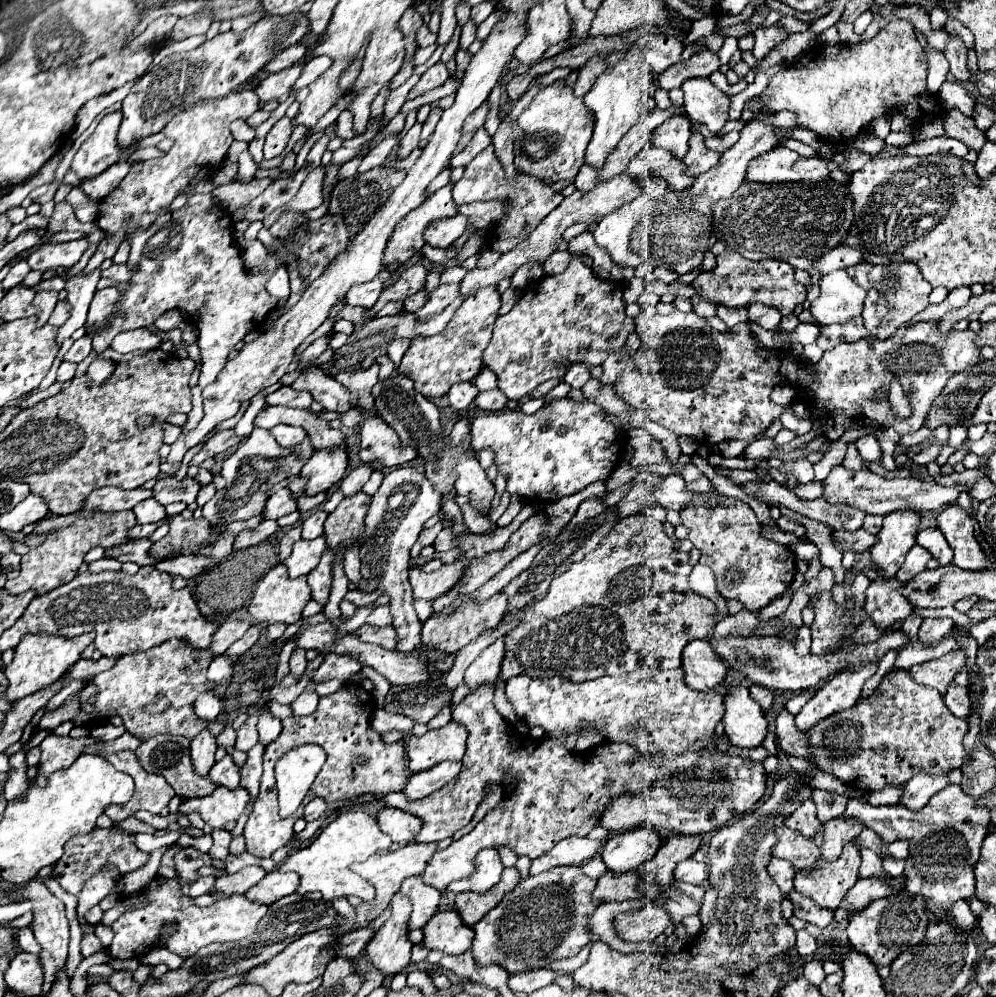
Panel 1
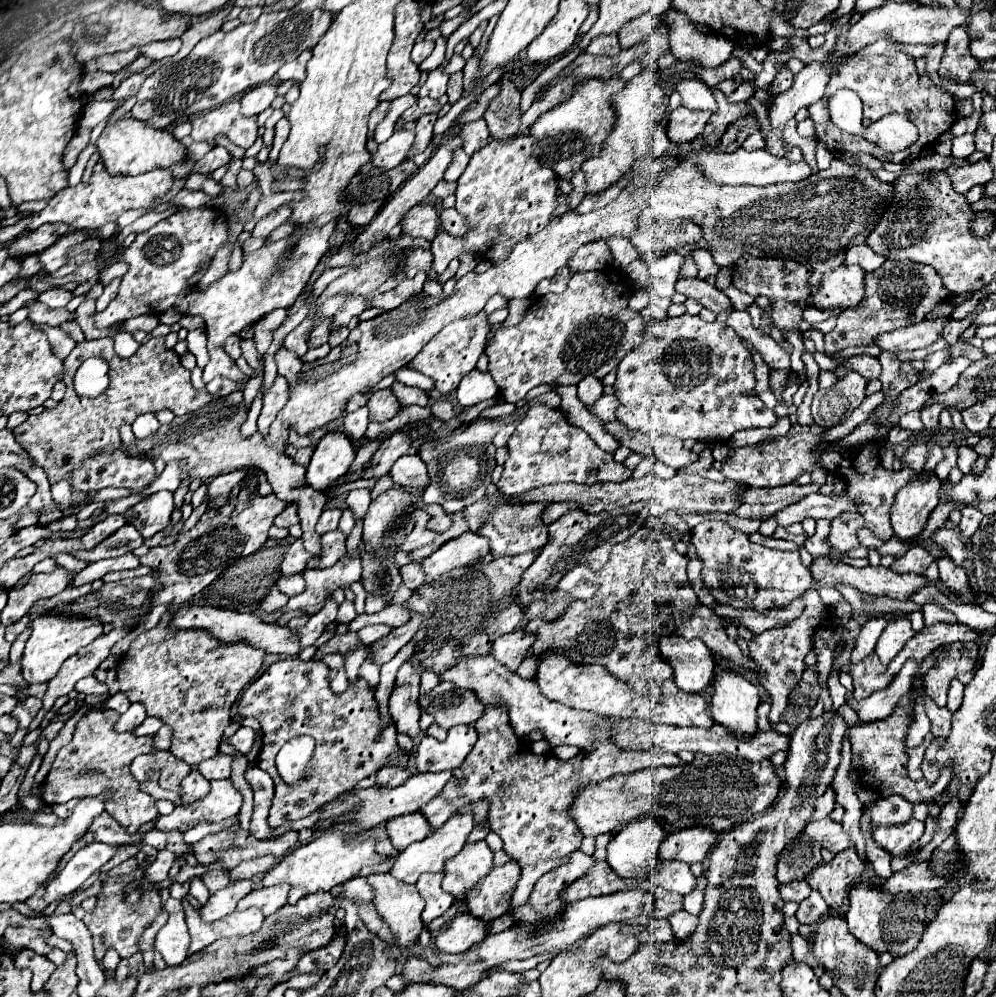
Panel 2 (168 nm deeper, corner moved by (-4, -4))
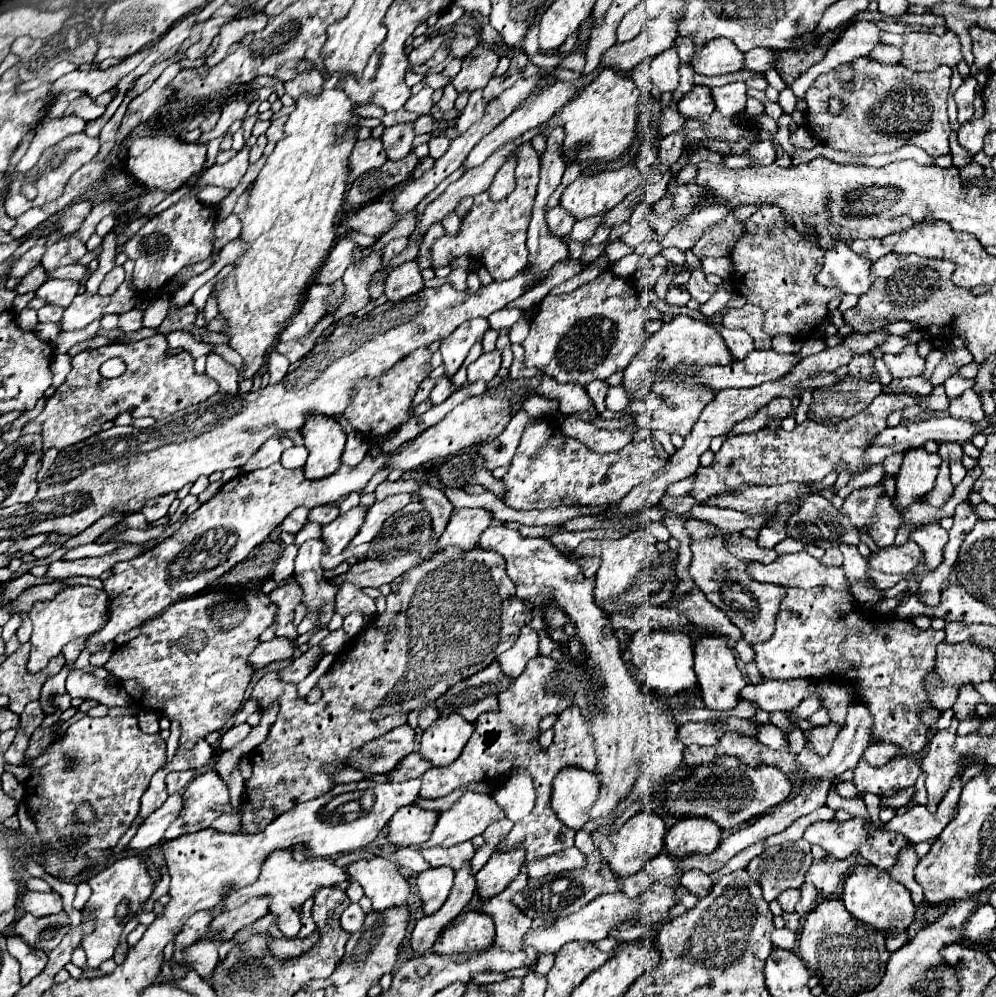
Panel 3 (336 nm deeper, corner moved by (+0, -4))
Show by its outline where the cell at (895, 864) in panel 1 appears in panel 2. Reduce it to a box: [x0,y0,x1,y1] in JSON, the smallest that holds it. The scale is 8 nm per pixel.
[862,819,894,879]

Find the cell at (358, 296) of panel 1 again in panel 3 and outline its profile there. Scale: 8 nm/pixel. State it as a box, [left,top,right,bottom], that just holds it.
[384,261,424,301]

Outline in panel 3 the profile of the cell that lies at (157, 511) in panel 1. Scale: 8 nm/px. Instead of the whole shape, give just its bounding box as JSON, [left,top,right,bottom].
[140,493,176,523]

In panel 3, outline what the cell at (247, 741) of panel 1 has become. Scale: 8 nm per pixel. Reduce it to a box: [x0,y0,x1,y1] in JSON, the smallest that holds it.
[220,723,250,749]

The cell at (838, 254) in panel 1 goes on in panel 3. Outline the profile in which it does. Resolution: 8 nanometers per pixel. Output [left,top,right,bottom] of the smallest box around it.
[850,237,892,261]

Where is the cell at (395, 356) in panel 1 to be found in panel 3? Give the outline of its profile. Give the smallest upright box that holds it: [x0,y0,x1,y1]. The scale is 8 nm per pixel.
[430,377,458,405]

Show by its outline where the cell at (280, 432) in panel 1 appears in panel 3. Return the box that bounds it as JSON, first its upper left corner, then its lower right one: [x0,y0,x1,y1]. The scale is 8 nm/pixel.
[280,445,308,469]

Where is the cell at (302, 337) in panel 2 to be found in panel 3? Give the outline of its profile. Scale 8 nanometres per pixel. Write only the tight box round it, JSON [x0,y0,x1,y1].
[280,283,332,341]

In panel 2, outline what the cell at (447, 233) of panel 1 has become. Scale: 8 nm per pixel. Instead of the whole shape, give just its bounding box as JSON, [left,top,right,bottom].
[402,205,440,241]

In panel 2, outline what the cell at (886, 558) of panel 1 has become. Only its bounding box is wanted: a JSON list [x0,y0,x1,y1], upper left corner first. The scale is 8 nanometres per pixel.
[892,475,940,545]

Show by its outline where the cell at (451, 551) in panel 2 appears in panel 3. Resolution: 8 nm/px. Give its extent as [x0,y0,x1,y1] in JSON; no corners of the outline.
[438,507,494,551]

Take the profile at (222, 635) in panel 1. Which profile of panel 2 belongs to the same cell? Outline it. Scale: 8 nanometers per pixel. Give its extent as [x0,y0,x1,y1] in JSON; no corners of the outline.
[258,585,288,615]

